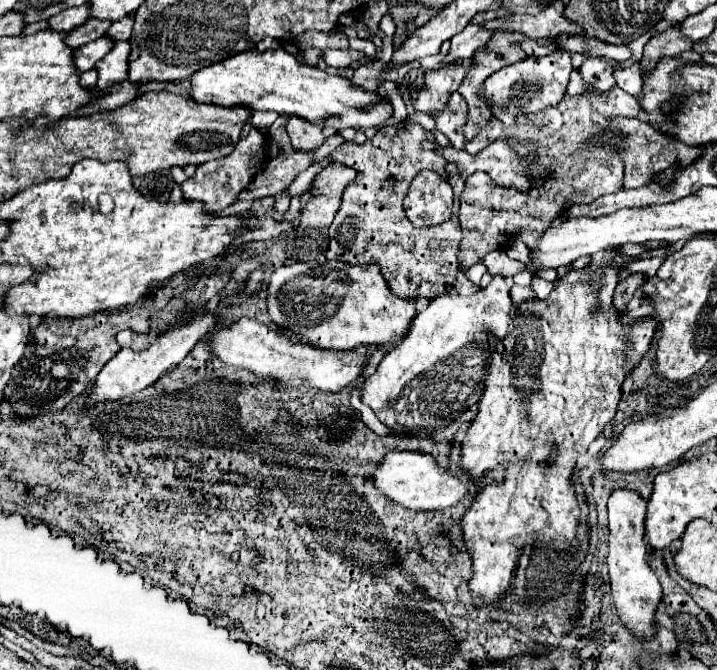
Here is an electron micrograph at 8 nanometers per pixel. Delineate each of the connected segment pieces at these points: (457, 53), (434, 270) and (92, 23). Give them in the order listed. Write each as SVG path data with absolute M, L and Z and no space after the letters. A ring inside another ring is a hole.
M467 24L467 28L463 32L459 32L455 38L451 38L451 52L445 58L447 62L455 62L455 60L465 60L471 58L473 52L487 44L491 38L491 32L487 32L481 24Z
M399 122L395 126L385 126L377 130L373 140L367 140L365 144L355 144L355 142L345 142L337 150L331 152L333 162L341 162L345 166L351 166L359 170L359 178L351 182L351 186L345 188L343 192L343 202L341 208L329 228L329 250L327 250L327 260L339 260L347 264L379 264L383 270L383 278L387 278L387 284L391 290L399 292L401 296L411 296L411 298L435 298L439 294L445 294L445 286L455 282L455 276L459 272L459 244L463 240L463 230L459 226L459 200L455 198L455 208L453 208L453 218L439 224L439 226L427 226L427 228L417 228L411 224L411 220L405 214L403 208L403 198L407 194L408 188L415 176L421 170L433 170L443 178L448 178L445 171L445 158L439 158L435 154L435 138L431 132L427 132L423 126L413 124L413 122Z
M89 18L83 26L75 28L69 38L67 38L67 44L71 44L71 48L79 48L83 44L89 44L93 40L99 40L101 36L105 36L105 32L109 30L111 22L107 20L95 20L95 18Z

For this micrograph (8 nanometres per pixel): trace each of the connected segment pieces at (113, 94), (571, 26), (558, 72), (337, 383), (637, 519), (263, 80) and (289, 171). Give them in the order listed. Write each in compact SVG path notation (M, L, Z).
M123 80L123 82L115 84L113 88L109 88L107 98L99 98L95 88L89 88L89 90L93 92L93 98L97 100L97 104L99 104L101 110L111 110L111 108L119 108L119 106L123 106L125 102L137 98L141 86L143 86L143 84L135 84L135 82L131 82L131 80Z
M555 2L547 10L539 12L537 16L529 14L511 14L507 18L493 18L487 20L483 26L487 30L519 30L529 38L561 38L561 36L577 36L583 34L581 24L569 20L565 14L565 4Z
M555 50L553 54L547 54L543 58L525 58L523 62L511 64L487 78L481 96L489 100L493 118L501 118L501 106L513 106L523 114L539 112L547 106L555 106L563 98L571 70L571 54L567 50Z
M239 318L239 322L231 324L229 328L217 330L211 344L213 354L217 354L225 364L247 368L261 380L281 380L283 386L311 386L315 390L337 392L343 386L351 384L365 362L365 354L361 352L335 352L335 350L321 350L315 346L307 346L301 342L291 342L285 336L267 330L267 326L259 324L255 318Z
M617 488L609 496L609 580L611 580L611 592L615 606L619 610L621 622L639 638L651 638L653 636L653 624L655 624L655 610L661 602L661 584L653 570L649 568L645 560L645 506L647 500L639 496L635 490Z
M283 48L277 50L247 50L223 62L211 64L191 78L191 96L201 104L223 108L245 106L249 110L275 110L279 114L295 114L321 128L375 128L393 116L393 106L387 96L355 86L349 78L329 74L317 66L299 62Z
M291 150L277 154L277 160L267 162L265 168L253 178L251 186L247 186L247 190L243 190L243 194L239 194L241 198L265 198L265 196L273 196L273 194L281 194L299 172L307 170L311 166L315 152L309 150Z

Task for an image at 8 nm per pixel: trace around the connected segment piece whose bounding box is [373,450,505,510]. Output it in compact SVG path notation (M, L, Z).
M391 452L383 458L383 462L377 466L377 470L373 472L373 480L375 486L387 494L387 498L391 498L393 502L411 508L411 510L443 510L443 508L451 508L455 504L459 504L467 494L469 494L469 486L473 484L475 490L481 490L483 486L495 482L495 484L503 484L505 478L505 468L497 466L495 470L487 470L487 474L479 476L473 482L465 482L459 480L457 476L451 476L443 466L439 466L437 458L433 458L433 454L427 452Z

